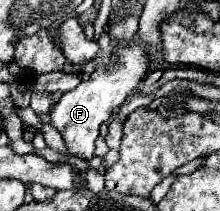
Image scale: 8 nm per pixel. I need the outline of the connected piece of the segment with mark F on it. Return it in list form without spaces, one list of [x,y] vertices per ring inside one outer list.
[[[127,42],[127,46],[119,44],[111,52],[111,60],[109,60],[107,68],[99,66],[89,76],[89,80],[81,82],[75,90],[63,94],[63,98],[51,112],[51,118],[53,118],[51,124],[61,132],[63,140],[69,148],[69,154],[77,154],[79,158],[93,156],[95,138],[99,136],[99,126],[103,124],[103,120],[109,118],[111,110],[117,108],[119,104],[123,104],[127,94],[131,94],[137,88],[137,84],[149,72],[149,66],[151,66],[149,54],[145,52],[145,48],[141,44],[137,44],[137,42]]]

